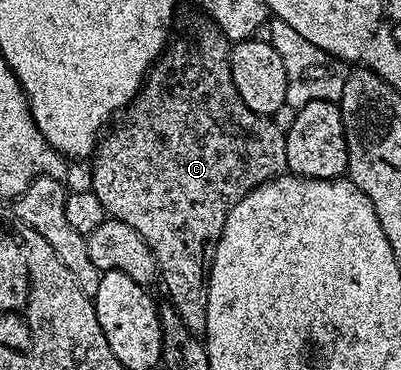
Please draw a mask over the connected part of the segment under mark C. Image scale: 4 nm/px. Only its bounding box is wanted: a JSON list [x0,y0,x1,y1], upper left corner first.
[89,27,287,335]

